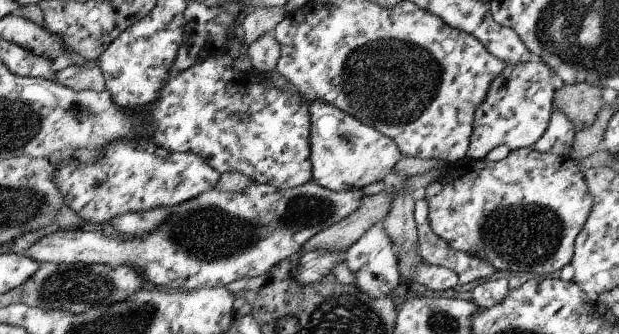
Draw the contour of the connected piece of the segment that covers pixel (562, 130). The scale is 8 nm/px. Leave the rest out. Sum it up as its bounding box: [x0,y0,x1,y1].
[532,109,576,157]

